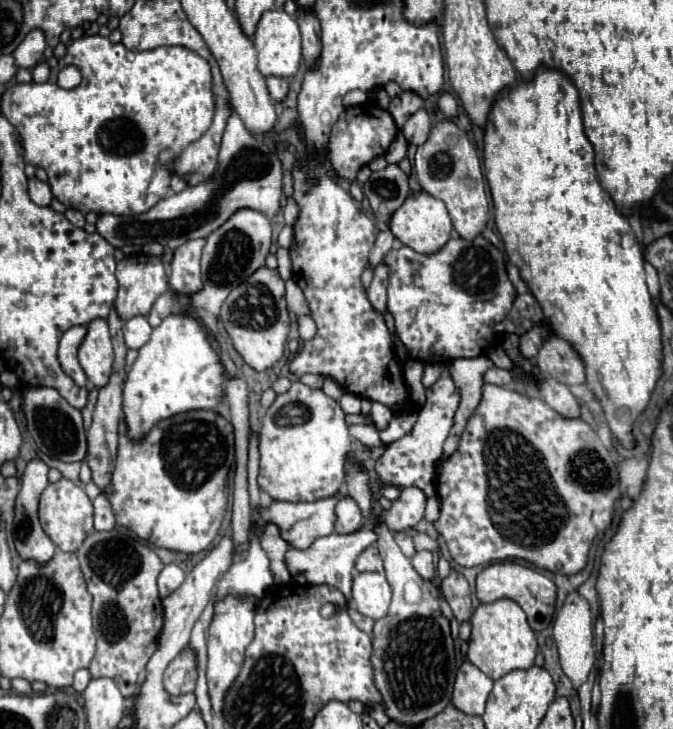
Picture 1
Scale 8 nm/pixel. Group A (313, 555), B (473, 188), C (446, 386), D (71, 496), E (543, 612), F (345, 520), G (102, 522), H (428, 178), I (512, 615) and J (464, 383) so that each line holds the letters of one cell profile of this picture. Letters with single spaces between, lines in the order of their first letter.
A
B H
C
D
E
F
G
I
J

